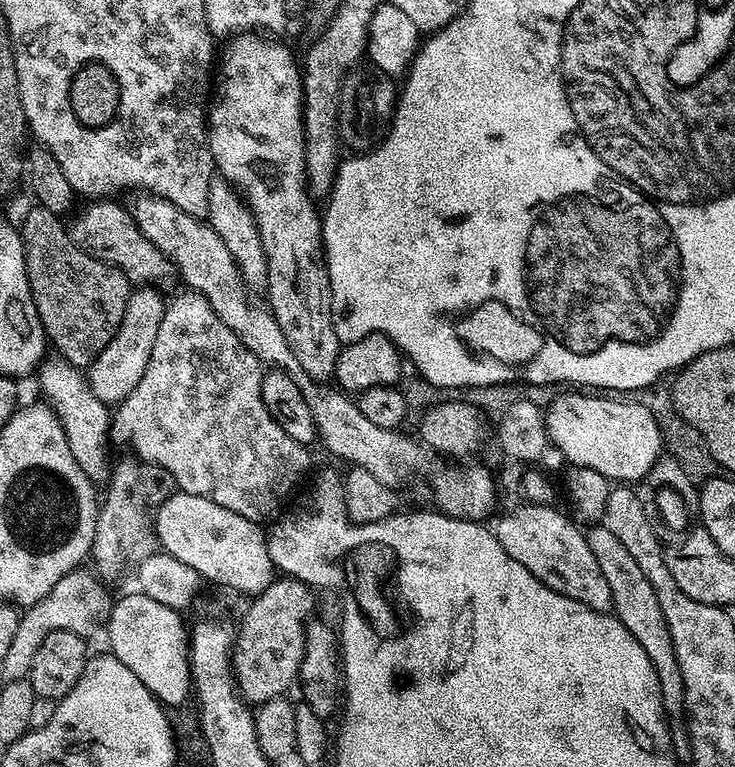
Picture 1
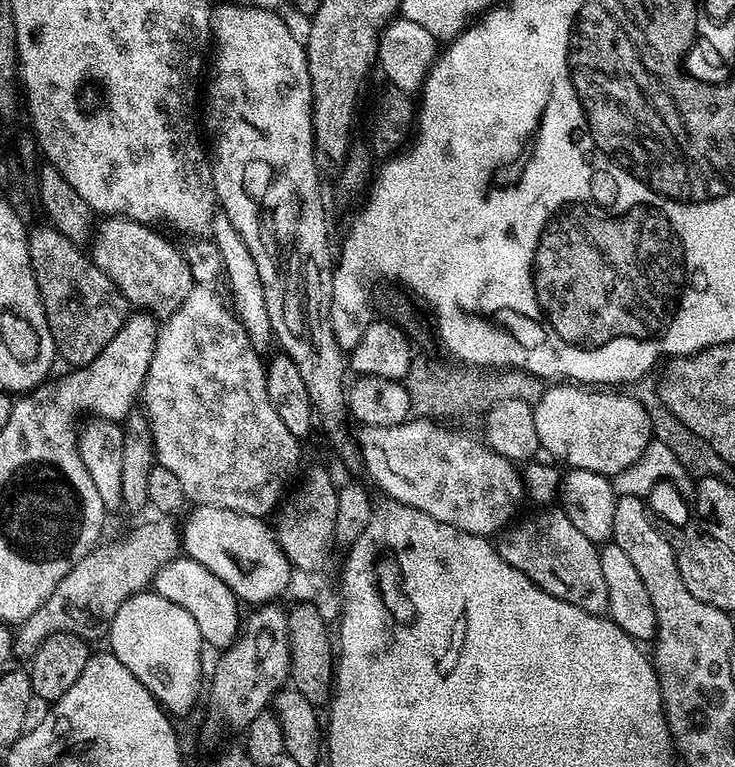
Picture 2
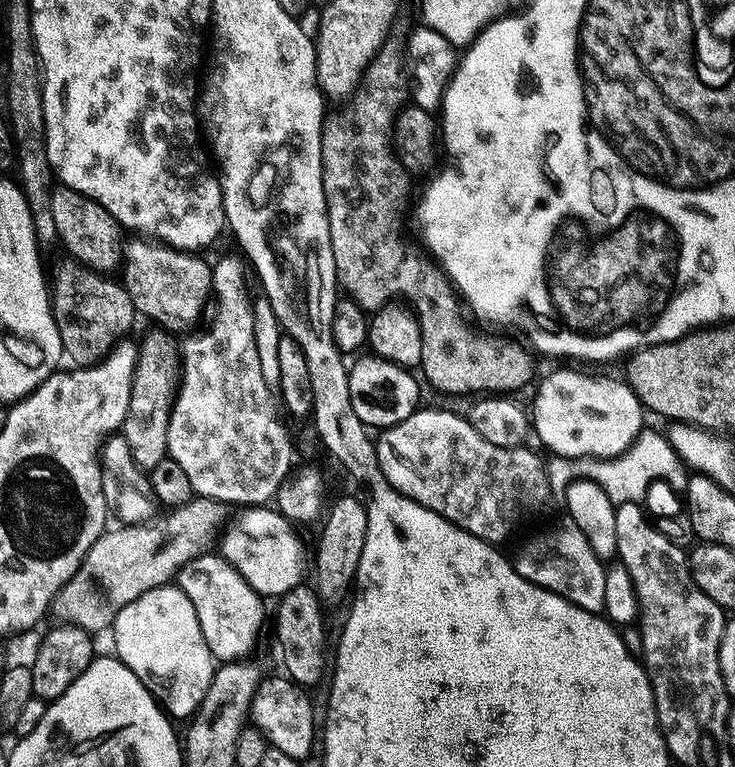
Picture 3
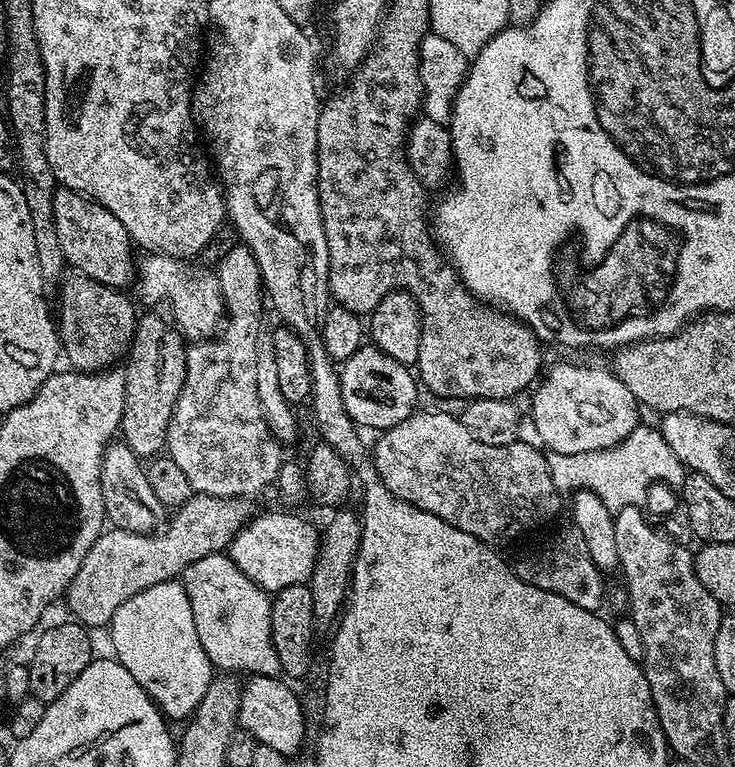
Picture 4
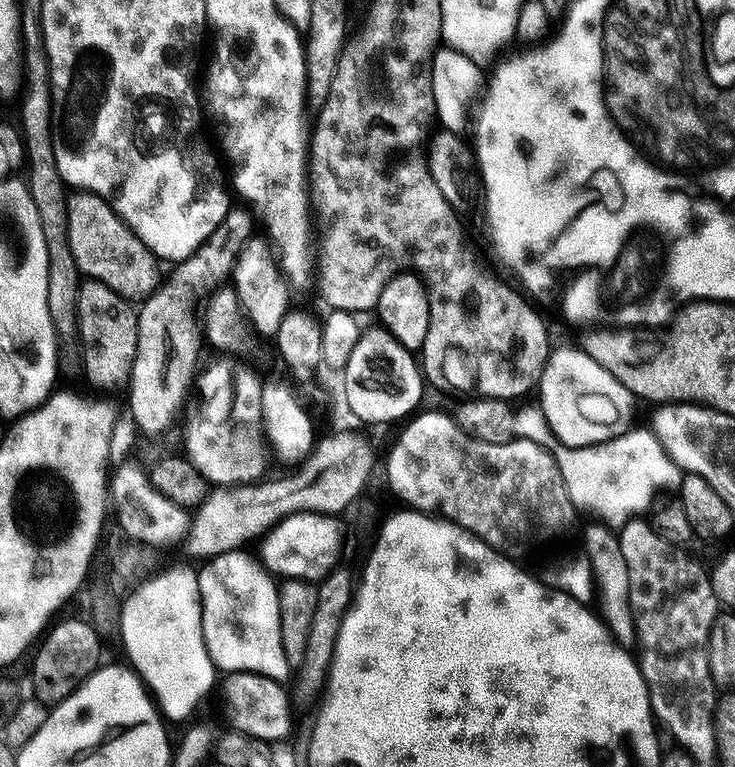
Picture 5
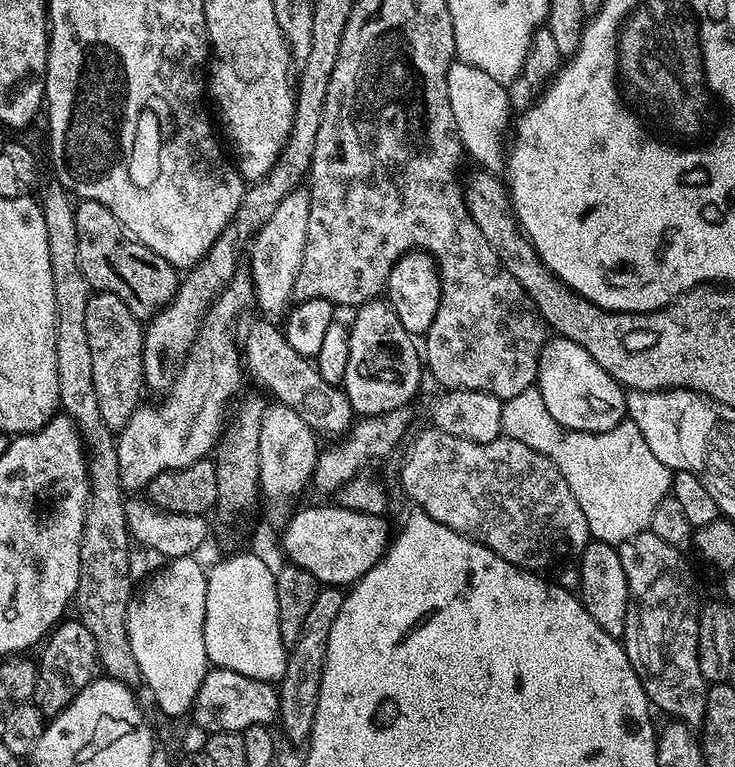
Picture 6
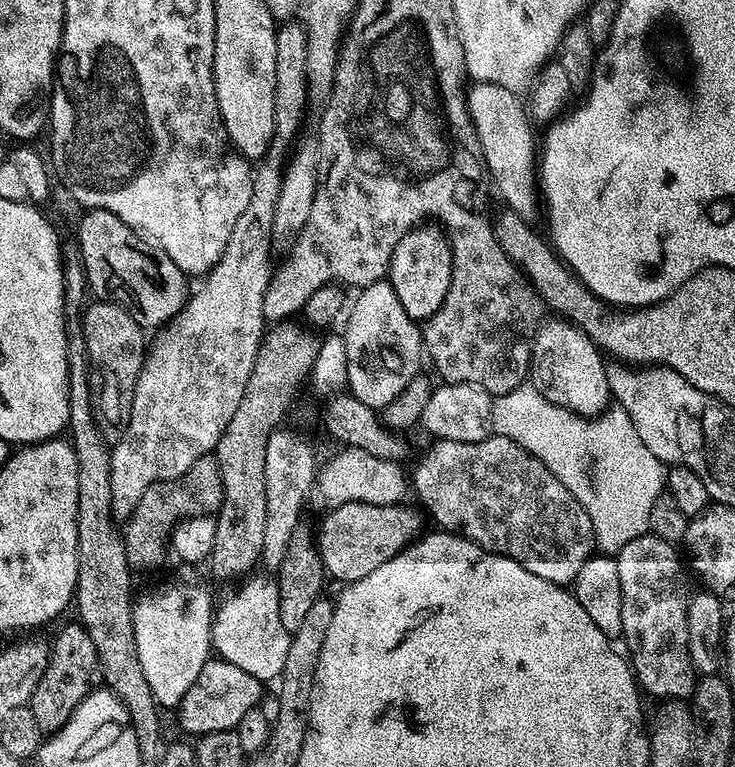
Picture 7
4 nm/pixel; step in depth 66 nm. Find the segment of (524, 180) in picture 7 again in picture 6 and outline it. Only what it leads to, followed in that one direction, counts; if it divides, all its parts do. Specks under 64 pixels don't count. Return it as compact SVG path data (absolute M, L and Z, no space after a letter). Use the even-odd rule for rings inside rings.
M453 62L448 67L446 82L448 83L450 110L454 114L456 132L460 135L463 151L467 155L469 152L481 164L479 166L481 169L493 174L499 173L506 164L504 149L506 133L509 131L510 121L514 116L512 104L508 101L509 89L494 78L490 78L486 70L478 70L474 66L459 62ZM504 131L506 131L505 136Z

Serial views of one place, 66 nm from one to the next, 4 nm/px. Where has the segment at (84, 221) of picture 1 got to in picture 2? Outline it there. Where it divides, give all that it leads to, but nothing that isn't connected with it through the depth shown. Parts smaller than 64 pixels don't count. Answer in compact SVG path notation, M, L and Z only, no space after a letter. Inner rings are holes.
M110 216L95 225L90 237L92 261L118 286L133 309L166 318L191 294L192 267L179 247L175 248L155 227L128 216Z

